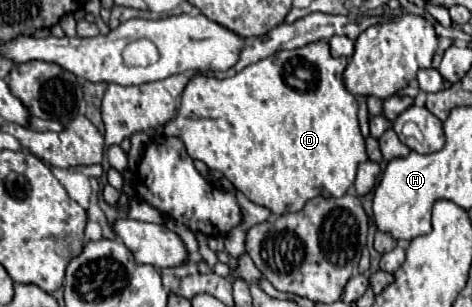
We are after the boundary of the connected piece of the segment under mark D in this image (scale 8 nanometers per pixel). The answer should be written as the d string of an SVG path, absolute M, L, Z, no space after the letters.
M319 40L319 42L311 42L303 48L295 48L295 50L281 50L265 60L259 60L247 68L243 68L241 72L237 72L231 78L225 80L217 80L217 78L207 78L201 74L195 74L189 84L185 86L185 92L181 94L181 106L177 110L175 120L165 124L165 136L179 136L185 142L185 148L189 152L189 156L193 160L201 160L205 162L211 170L221 172L239 192L243 192L253 204L265 206L269 208L273 214L281 216L287 212L295 212L301 210L305 206L307 200L315 198L315 196L323 196L323 198L339 198L343 194L349 192L349 188L355 182L355 172L359 162L367 160L367 152L365 152L365 140L361 136L359 130L359 120L357 120L357 100L355 96L343 86L343 70L347 68L347 58L333 58L329 54L329 44Z

